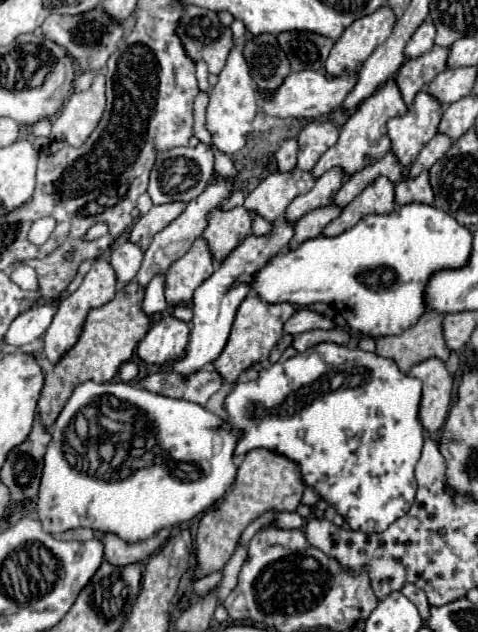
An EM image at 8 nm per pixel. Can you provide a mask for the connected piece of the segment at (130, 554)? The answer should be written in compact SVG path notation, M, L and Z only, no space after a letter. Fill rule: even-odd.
M161 529L159 533L155 533L147 541L125 543L117 535L109 533L103 539L103 545L105 545L103 559L107 563L115 565L115 567L125 567L125 565L131 565L131 563L143 563L147 557L151 557L157 549L161 549L165 545L165 541L169 539L169 535L171 535L169 529Z

